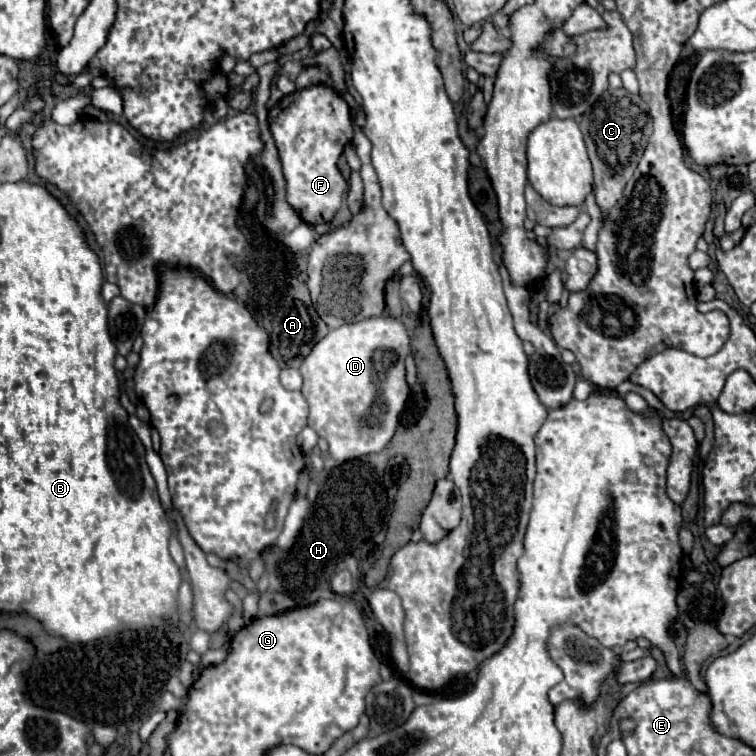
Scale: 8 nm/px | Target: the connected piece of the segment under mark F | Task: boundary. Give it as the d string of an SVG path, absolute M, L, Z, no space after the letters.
M314 84L284 96L270 112L268 126L278 148L278 156L286 178L286 200L312 226L332 222L348 190L336 162L346 142L354 136L350 108L346 100L330 86Z

